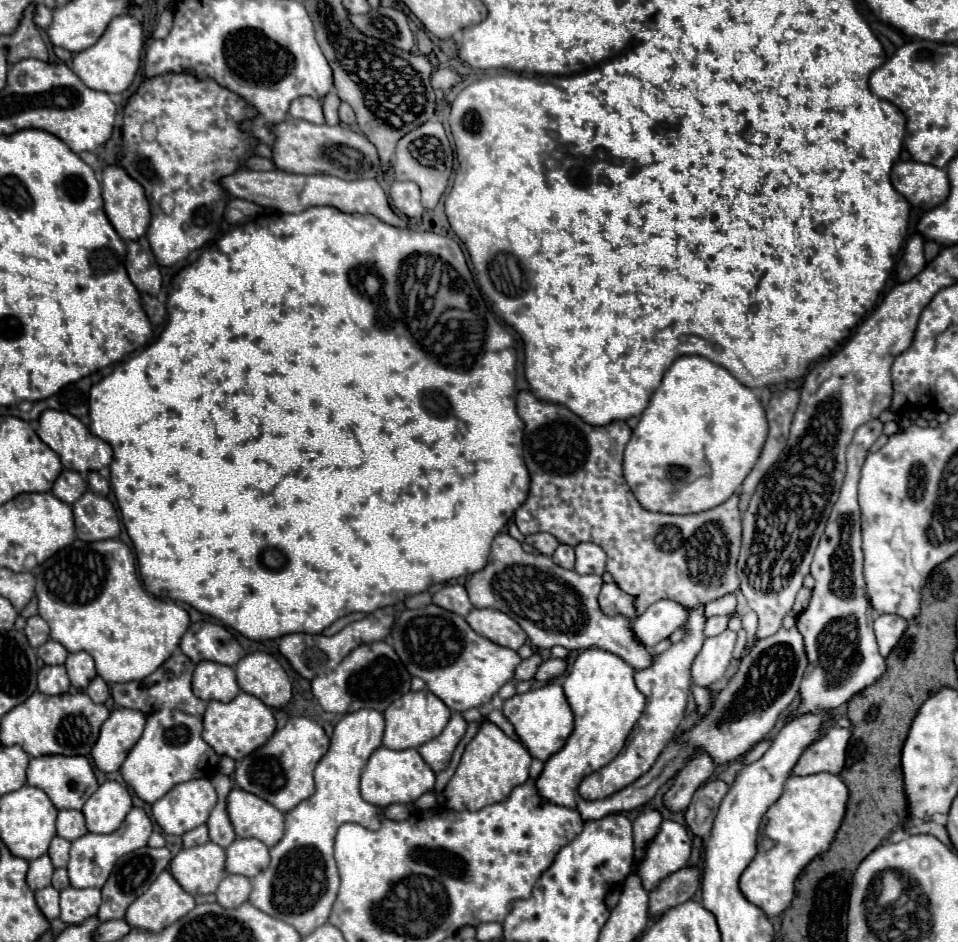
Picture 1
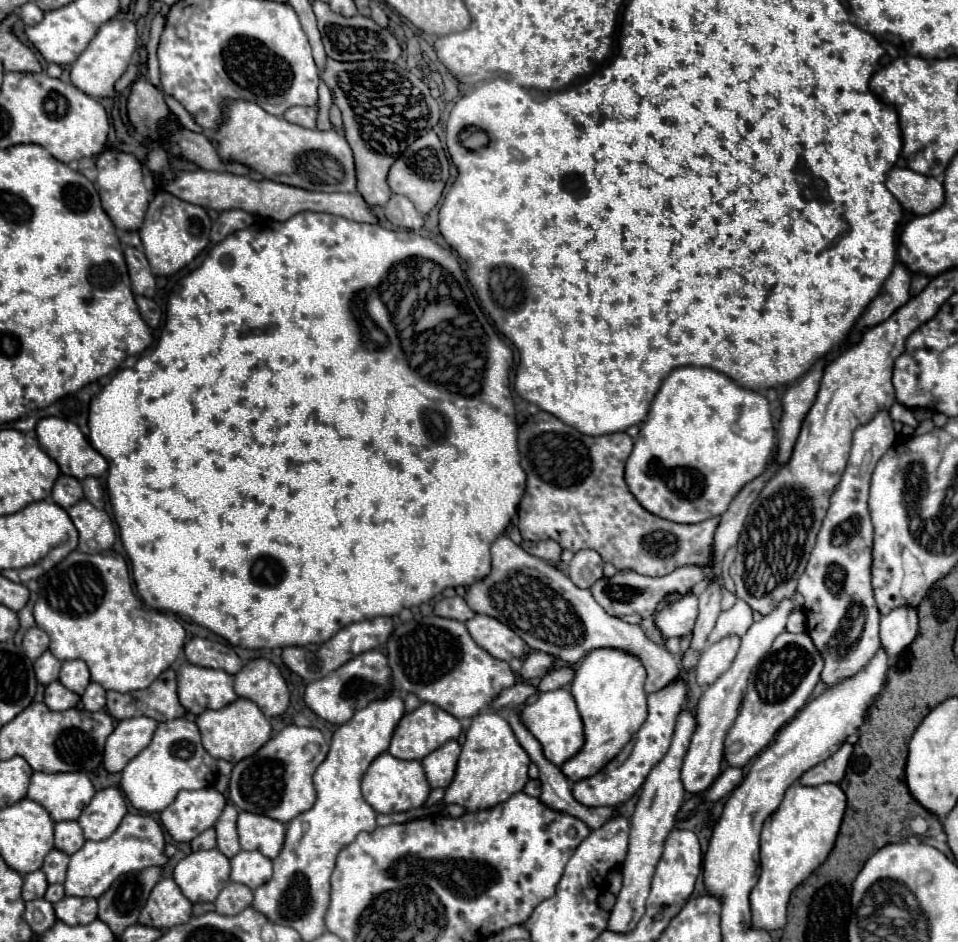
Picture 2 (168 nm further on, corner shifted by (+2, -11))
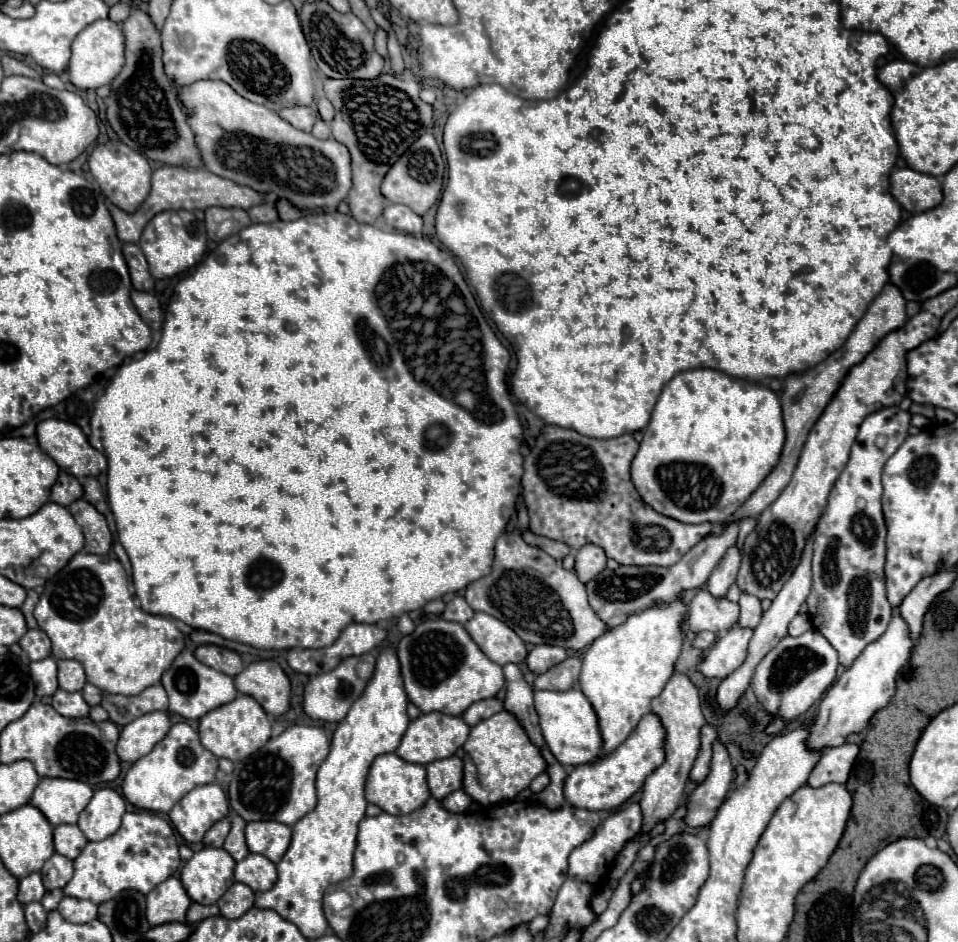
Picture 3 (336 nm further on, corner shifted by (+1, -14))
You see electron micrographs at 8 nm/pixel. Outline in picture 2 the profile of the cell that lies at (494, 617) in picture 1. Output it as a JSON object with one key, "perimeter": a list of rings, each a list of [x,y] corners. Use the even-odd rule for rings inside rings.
{"perimeter":[[[474,615],[474,619],[466,621],[466,629],[472,639],[496,659],[510,661],[512,657],[524,655],[526,643],[510,627],[488,615]]]}

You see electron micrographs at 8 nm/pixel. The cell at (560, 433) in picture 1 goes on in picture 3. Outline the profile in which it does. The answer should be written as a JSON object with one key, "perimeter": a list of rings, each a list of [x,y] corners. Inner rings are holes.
{"perimeter":[[[545,426],[537,438],[535,448],[525,458],[525,474],[523,474],[523,496],[527,496],[527,508],[531,524],[529,528],[551,540],[559,540],[569,544],[575,552],[593,542],[601,546],[607,558],[615,558],[619,564],[637,564],[637,566],[673,566],[679,558],[691,550],[699,540],[703,540],[711,524],[683,524],[669,516],[655,512],[649,504],[639,498],[631,482],[631,462],[637,454],[639,444],[631,434],[623,434],[619,438],[597,440],[581,436],[575,430],[559,428],[559,426]]]}

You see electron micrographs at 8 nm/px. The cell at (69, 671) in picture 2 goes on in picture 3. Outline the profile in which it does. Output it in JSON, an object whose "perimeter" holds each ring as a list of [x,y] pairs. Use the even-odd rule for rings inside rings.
{"perimeter":[[[59,660],[57,662],[57,676],[59,676],[59,688],[67,690],[67,692],[75,692],[75,690],[83,690],[87,678],[85,678],[85,670],[77,660]]]}

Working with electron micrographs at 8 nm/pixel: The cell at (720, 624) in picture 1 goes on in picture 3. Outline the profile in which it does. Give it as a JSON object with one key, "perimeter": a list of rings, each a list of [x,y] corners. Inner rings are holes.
{"perimeter":[[[741,594],[739,604],[741,604],[739,626],[743,626],[743,628],[755,628],[761,622],[761,616],[763,616],[761,600],[751,596],[751,594]]]}

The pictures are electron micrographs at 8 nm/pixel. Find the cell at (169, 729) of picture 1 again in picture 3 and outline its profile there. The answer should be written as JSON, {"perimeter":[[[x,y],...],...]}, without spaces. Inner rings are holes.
{"perimeter":[[[185,722],[173,724],[169,734],[143,758],[139,758],[123,778],[125,798],[137,806],[151,812],[169,812],[179,798],[197,786],[211,784],[217,774],[217,758],[201,746],[199,734]]]}

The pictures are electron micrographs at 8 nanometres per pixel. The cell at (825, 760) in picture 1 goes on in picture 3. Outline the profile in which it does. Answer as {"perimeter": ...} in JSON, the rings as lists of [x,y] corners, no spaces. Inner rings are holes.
{"perimeter":[[[843,744],[843,746],[835,746],[835,748],[825,748],[823,756],[817,762],[817,766],[813,768],[807,784],[813,788],[825,786],[829,782],[845,784],[857,754],[859,754],[857,744]]]}

